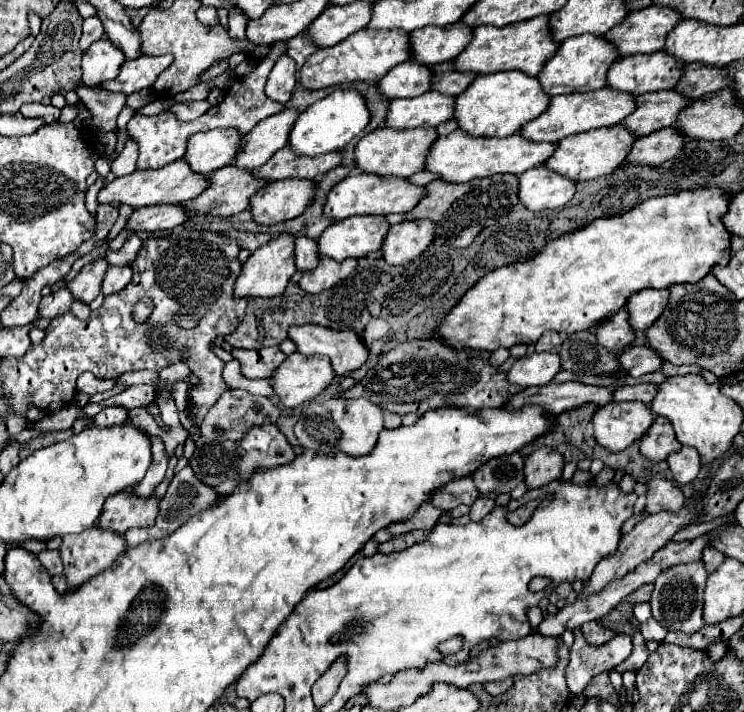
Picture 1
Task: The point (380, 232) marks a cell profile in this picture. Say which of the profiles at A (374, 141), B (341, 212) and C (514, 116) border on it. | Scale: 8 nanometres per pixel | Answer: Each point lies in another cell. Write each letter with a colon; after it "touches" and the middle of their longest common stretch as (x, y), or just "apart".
A: apart
B: touches (360, 215)
C: apart

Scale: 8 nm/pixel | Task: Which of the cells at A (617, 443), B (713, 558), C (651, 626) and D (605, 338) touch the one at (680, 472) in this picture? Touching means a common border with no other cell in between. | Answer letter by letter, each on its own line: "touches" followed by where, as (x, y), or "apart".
A: apart
B: apart
C: apart
D: apart

